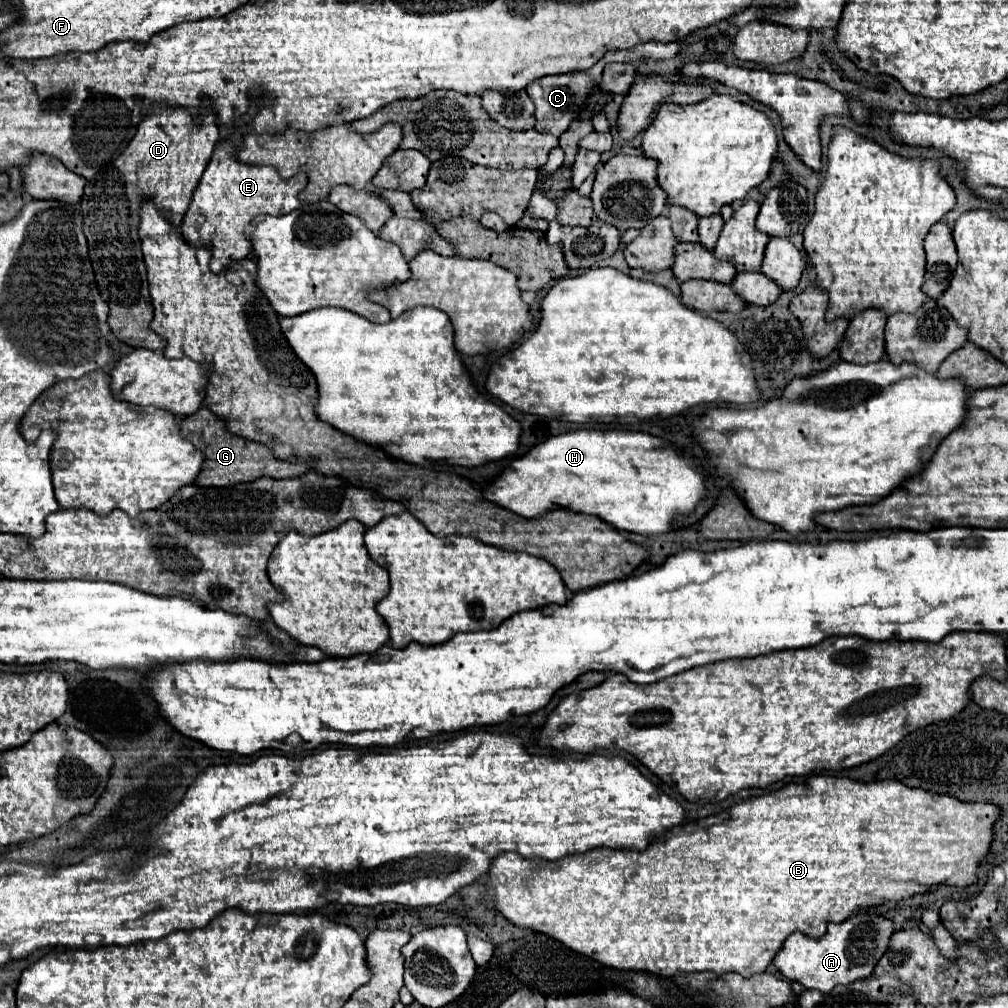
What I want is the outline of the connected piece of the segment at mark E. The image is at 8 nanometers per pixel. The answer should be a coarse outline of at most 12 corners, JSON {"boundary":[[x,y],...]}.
{"boundary":[[218,143],[180,233],[212,249],[210,269],[244,259],[260,213],[300,207],[308,177],[240,163]]}

